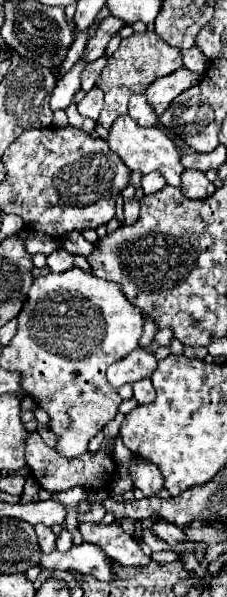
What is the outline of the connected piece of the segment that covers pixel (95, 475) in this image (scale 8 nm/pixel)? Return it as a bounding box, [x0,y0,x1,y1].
[25,432,117,492]

